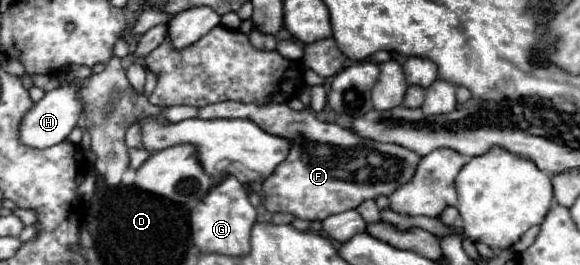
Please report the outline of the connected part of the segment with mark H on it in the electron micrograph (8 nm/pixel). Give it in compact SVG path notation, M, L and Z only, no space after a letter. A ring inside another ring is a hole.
M60 86L44 94L40 102L36 102L22 118L18 138L24 146L30 148L50 148L54 144L60 144L68 138L72 128L78 122L78 116L82 112L82 102L76 98L76 86Z

